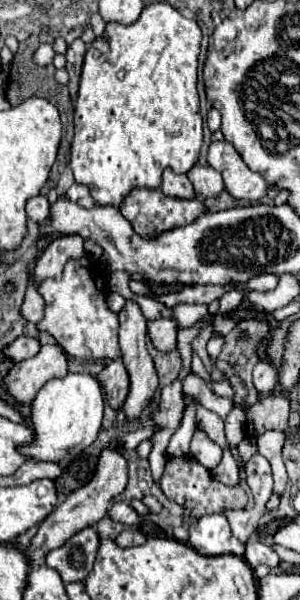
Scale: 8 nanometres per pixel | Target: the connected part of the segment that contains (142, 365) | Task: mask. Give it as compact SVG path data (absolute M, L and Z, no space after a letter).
M127 300L125 308L119 312L119 346L121 346L121 358L125 362L125 368L129 372L129 382L131 382L127 400L123 404L123 414L127 416L127 420L139 420L141 412L151 404L155 390L159 386L159 380L155 374L153 360L147 352L147 320L141 308L131 300Z

